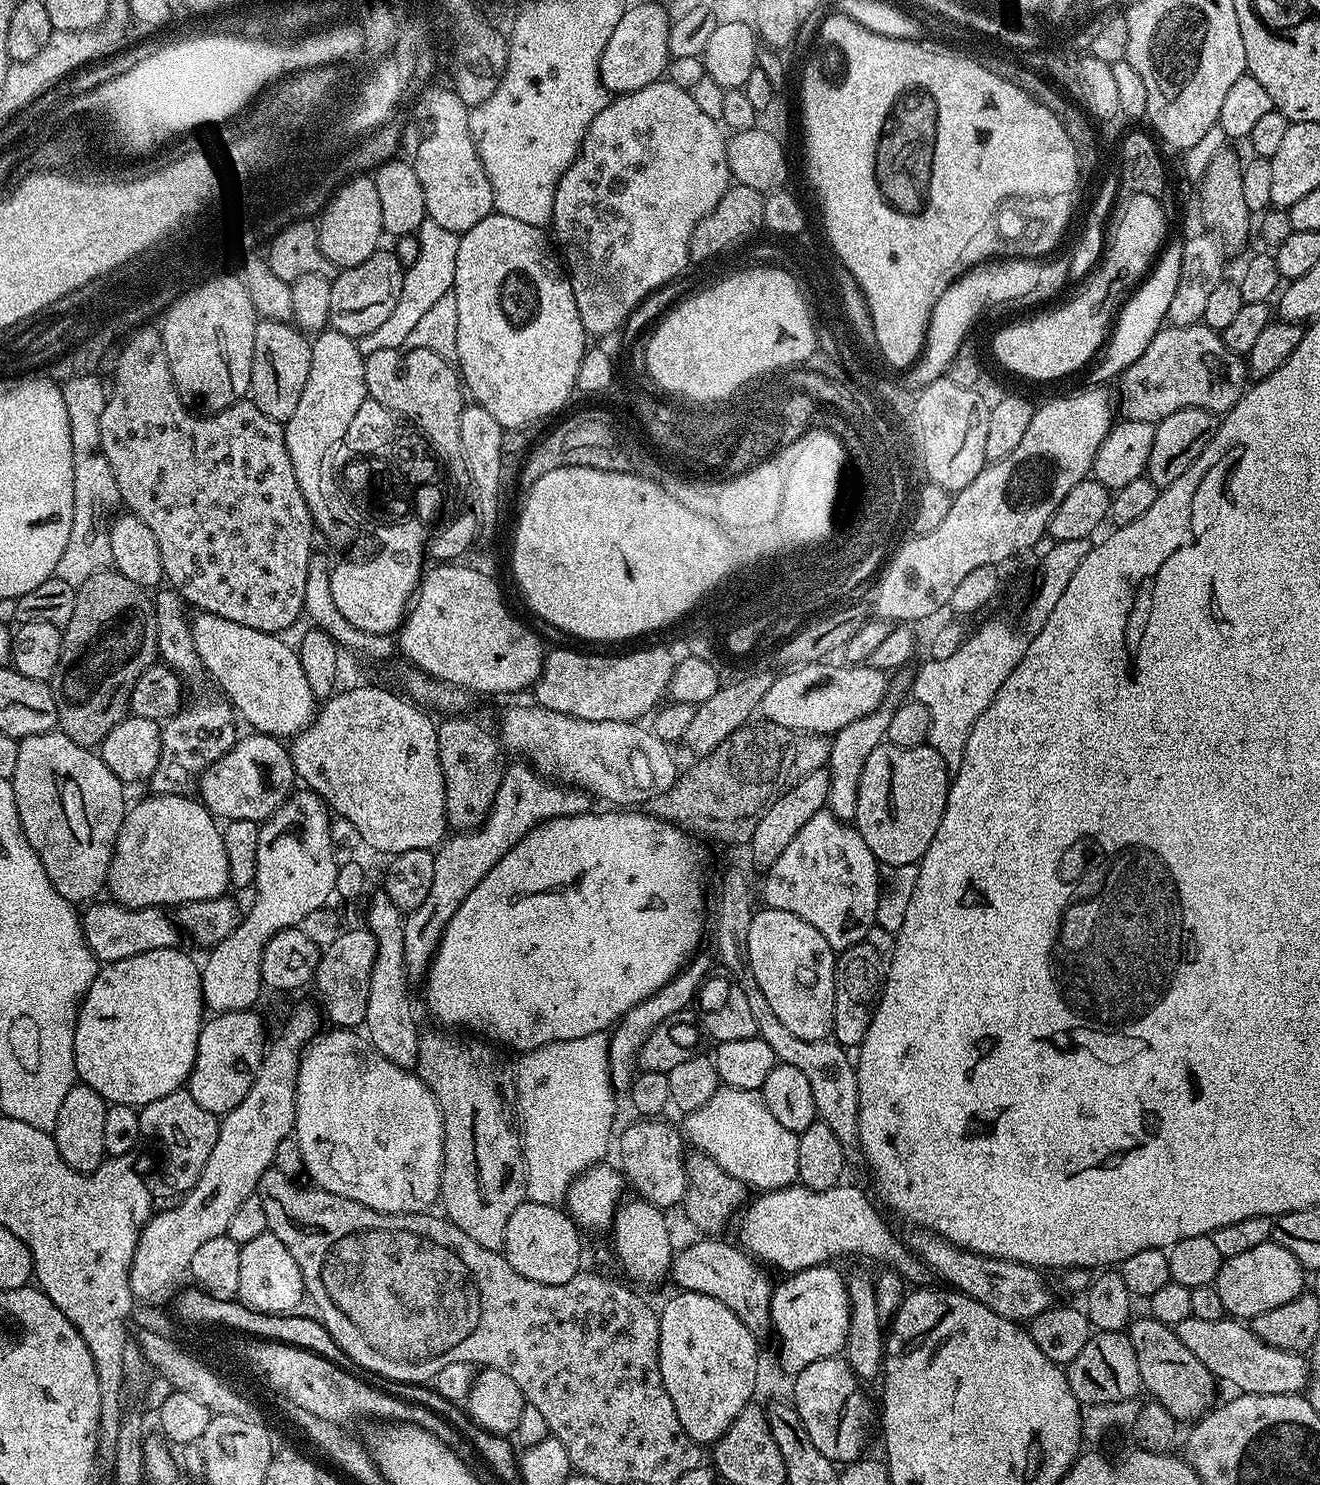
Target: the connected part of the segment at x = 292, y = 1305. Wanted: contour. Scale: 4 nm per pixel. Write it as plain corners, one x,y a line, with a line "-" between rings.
267,1231
254,1242
240,1245
238,1266
238,1300
256,1312
292,1314
300,1303
306,1300
303,1275
289,1250

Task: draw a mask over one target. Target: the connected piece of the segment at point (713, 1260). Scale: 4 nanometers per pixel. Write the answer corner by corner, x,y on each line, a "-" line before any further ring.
724,1238
696,1239
700,1240
686,1245
681,1252
679,1249
672,1257
670,1280
677,1284
675,1287
685,1292
718,1298
718,1302
732,1310
753,1336
763,1338
764,1335
769,1335
772,1327
770,1302
774,1284
773,1281
768,1281
768,1276
764,1273
767,1271
743,1247
735,1243
727,1244

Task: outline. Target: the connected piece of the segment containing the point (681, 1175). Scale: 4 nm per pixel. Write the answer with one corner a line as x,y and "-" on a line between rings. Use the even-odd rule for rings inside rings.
640,1118
624,1133
619,1133
620,1164
619,1171
639,1199
650,1202
661,1210
669,1210
681,1203
688,1188
688,1175
684,1169
686,1159
686,1140
679,1127
671,1128
660,1118

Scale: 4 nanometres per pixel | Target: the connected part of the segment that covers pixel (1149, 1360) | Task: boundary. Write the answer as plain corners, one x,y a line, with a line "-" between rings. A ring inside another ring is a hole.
1147,1314
1137,1315
1129,1323
1126,1331
1134,1355
1138,1357
1138,1374
1143,1391
1167,1410
1177,1422
1195,1422
1213,1407
1217,1399
1218,1381
1178,1338
1175,1327
1152,1319

